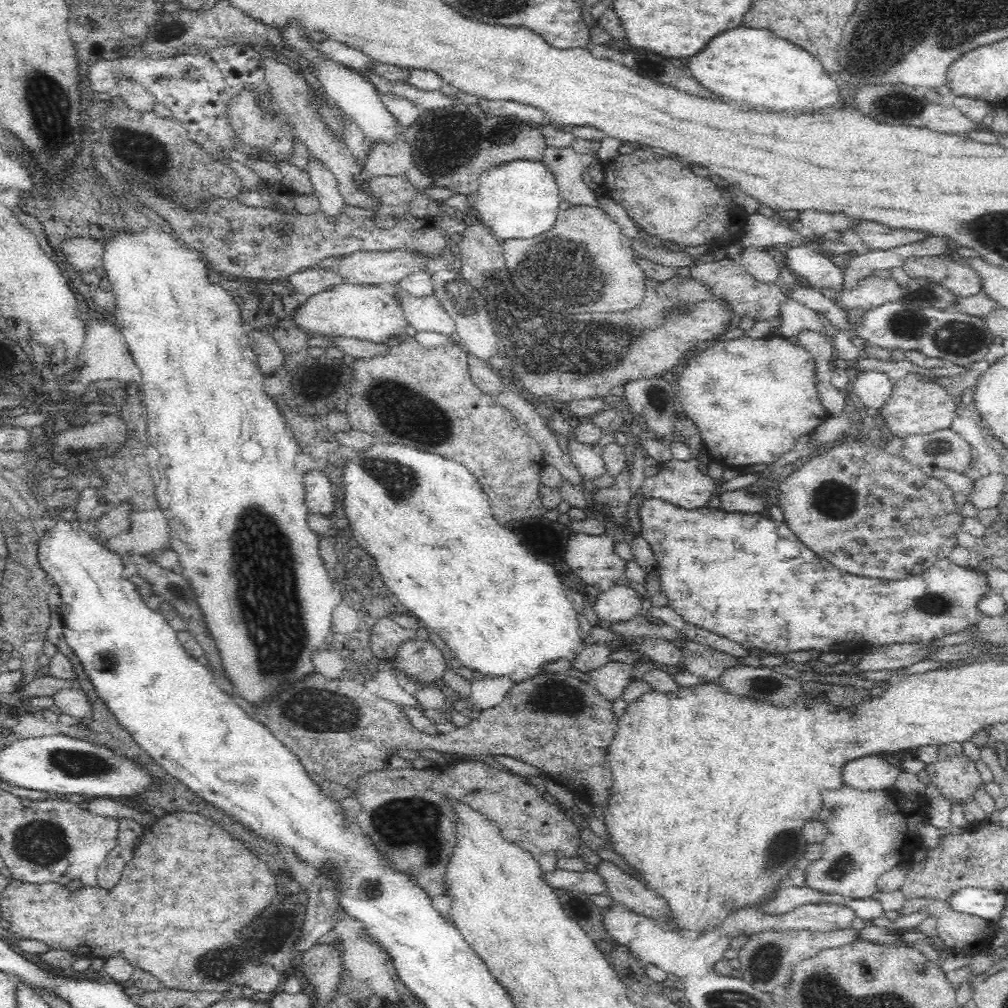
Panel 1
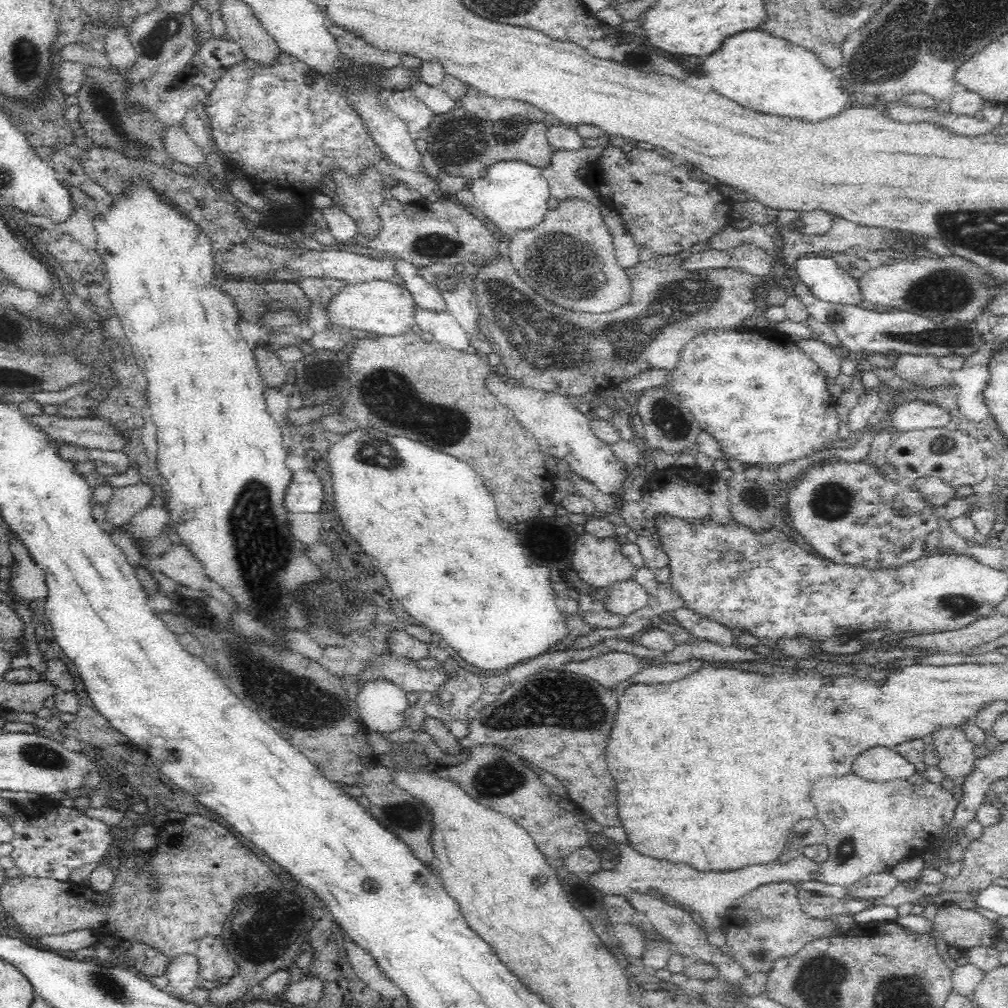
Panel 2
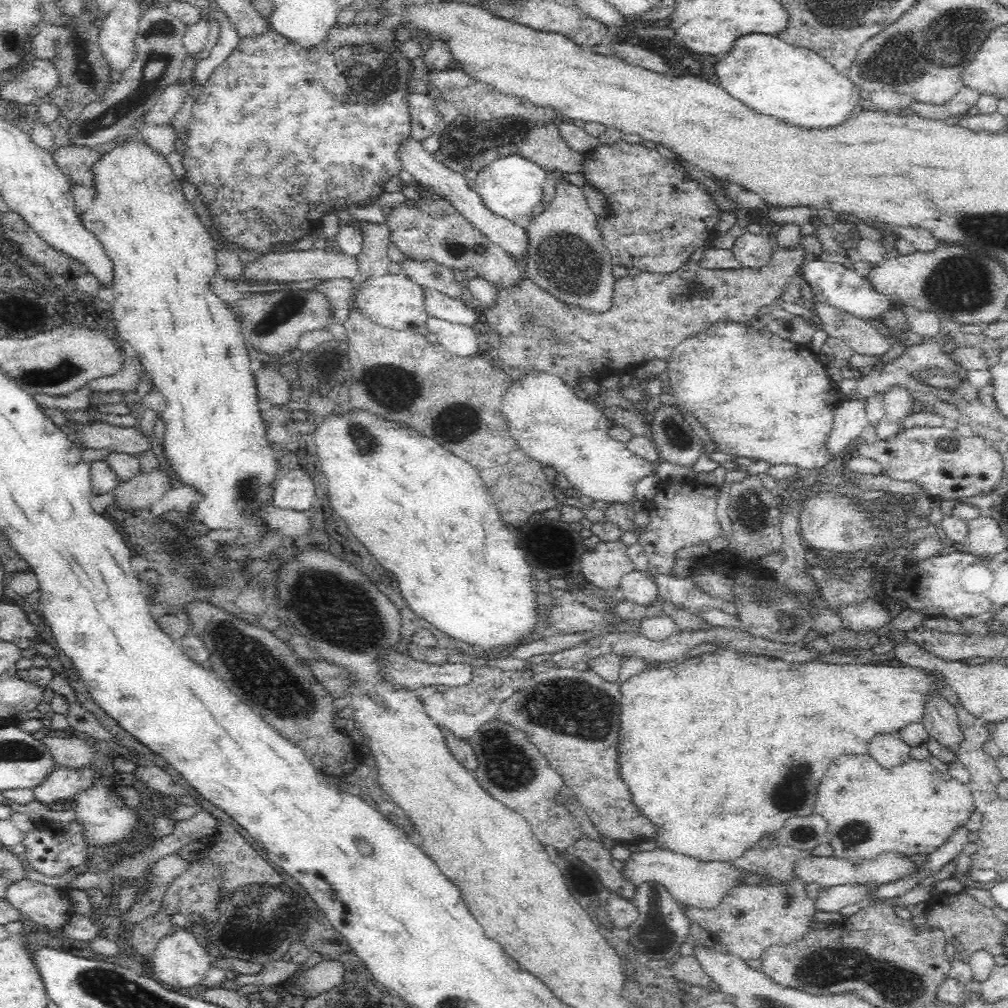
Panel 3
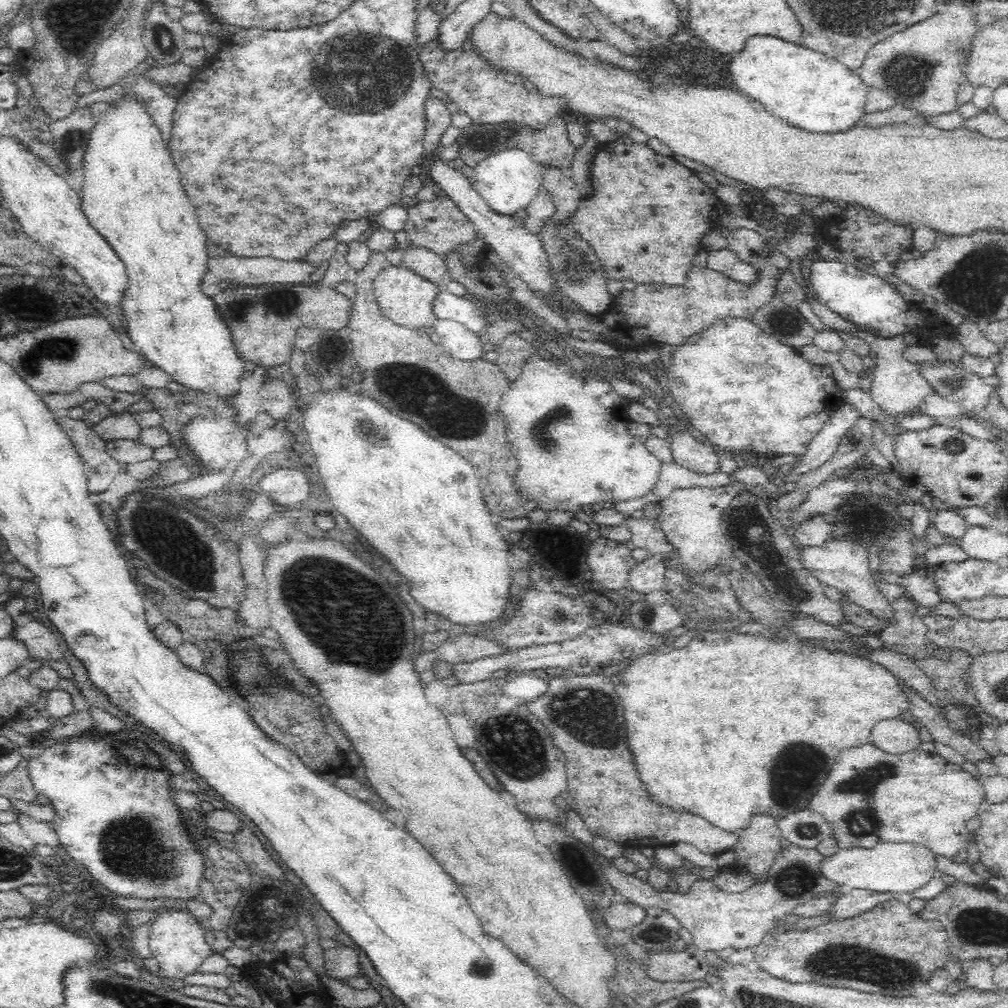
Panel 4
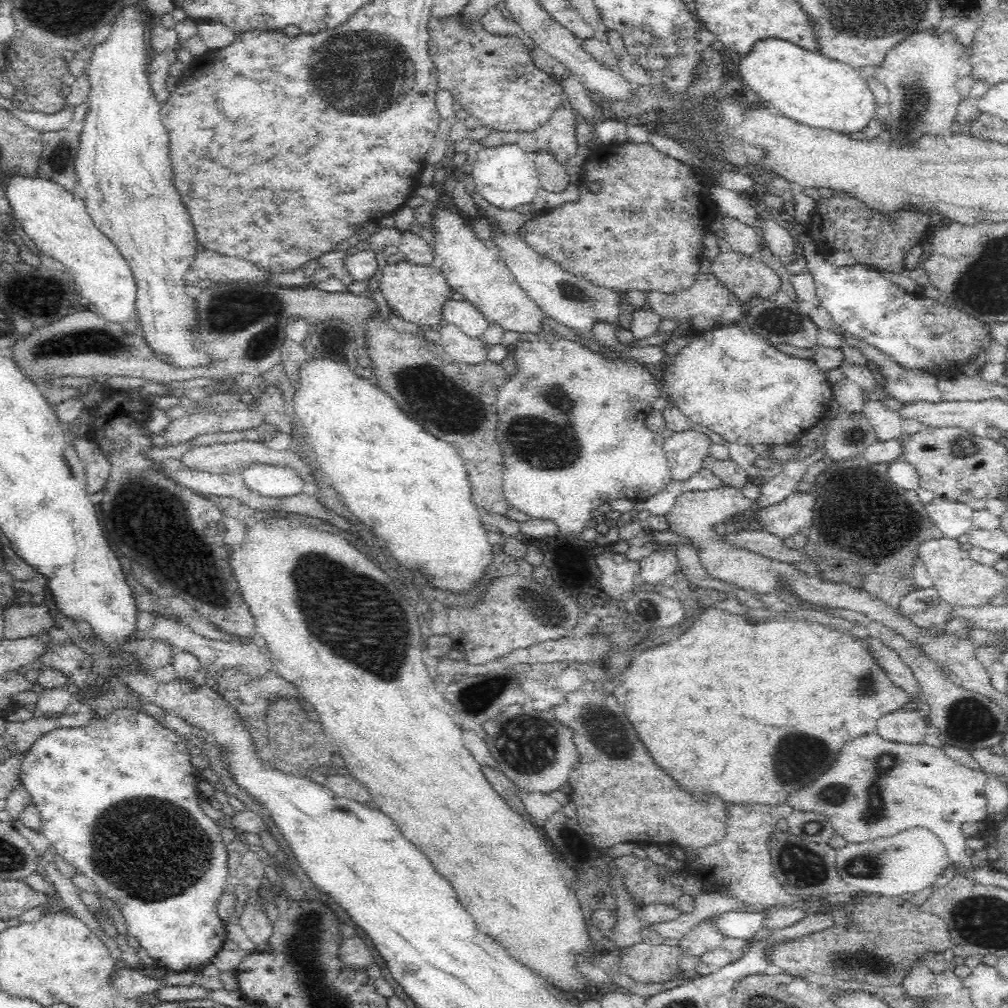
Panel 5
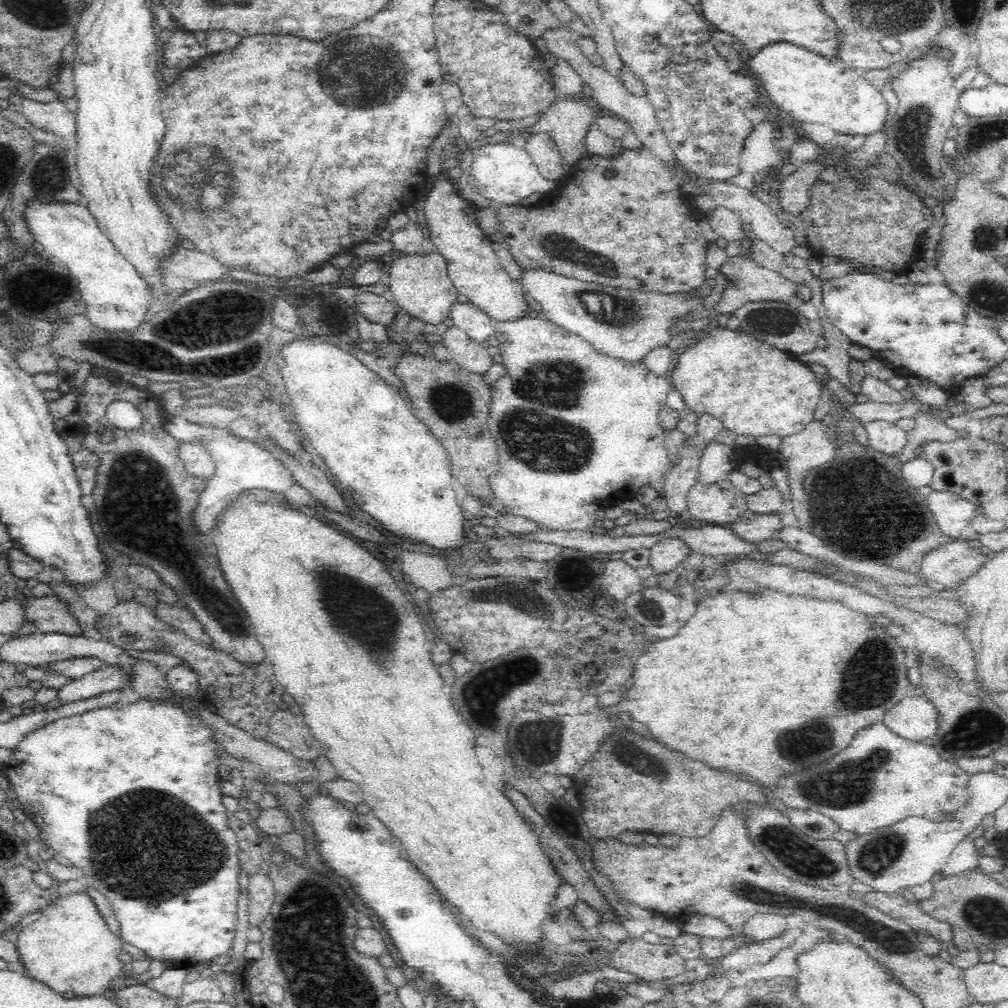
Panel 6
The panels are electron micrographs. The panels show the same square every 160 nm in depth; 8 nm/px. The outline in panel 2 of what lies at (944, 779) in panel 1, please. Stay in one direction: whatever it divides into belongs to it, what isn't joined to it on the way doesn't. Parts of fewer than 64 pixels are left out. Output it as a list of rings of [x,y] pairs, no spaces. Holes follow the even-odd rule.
[[[938,725],[930,735],[930,740],[940,755],[938,767],[951,780],[964,778],[972,770],[975,757],[972,751],[974,744],[966,736],[963,728]]]

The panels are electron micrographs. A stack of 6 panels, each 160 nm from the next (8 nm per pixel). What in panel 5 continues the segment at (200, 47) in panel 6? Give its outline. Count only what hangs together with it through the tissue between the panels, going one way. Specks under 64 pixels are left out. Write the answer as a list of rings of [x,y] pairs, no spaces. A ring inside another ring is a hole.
[[[164,49],[154,56],[154,60],[148,64],[148,75],[151,81],[156,99],[164,104],[168,100],[171,89],[171,77],[168,69],[178,59],[178,49]]]

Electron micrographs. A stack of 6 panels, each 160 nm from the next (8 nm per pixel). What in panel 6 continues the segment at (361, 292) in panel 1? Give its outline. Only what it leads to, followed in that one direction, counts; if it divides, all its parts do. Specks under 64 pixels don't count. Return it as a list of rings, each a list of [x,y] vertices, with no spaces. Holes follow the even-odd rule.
[[[440,251],[409,256],[393,255],[389,258],[389,263],[390,270],[385,284],[392,291],[396,303],[404,313],[420,319],[424,324],[443,322],[450,316],[458,291],[447,275],[446,259]]]

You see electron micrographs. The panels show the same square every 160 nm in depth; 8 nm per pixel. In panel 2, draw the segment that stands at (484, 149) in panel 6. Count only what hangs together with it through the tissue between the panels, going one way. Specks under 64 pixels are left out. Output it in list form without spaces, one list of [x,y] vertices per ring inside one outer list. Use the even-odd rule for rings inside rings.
[[[505,160],[488,167],[484,177],[472,180],[475,207],[481,210],[504,239],[518,230],[534,228],[542,222],[549,211],[549,186],[542,176],[541,168],[536,168],[521,160]]]

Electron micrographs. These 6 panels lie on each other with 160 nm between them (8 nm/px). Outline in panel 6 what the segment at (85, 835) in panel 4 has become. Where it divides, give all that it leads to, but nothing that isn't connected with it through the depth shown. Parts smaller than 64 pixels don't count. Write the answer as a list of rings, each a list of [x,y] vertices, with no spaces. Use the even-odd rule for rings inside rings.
[[[188,663],[179,664],[178,666],[172,667],[170,670],[165,670],[167,677],[168,691],[170,691],[170,700],[159,700],[159,698],[140,698],[138,702],[134,704],[114,704],[109,705],[106,708],[96,708],[90,709],[88,712],[83,712],[78,715],[72,715],[71,717],[64,717],[58,720],[53,720],[48,724],[42,725],[40,728],[34,729],[32,732],[24,733],[21,736],[21,739],[16,743],[16,746],[13,748],[10,760],[8,763],[2,763],[2,772],[3,776],[8,779],[10,783],[10,788],[14,790],[16,794],[16,800],[18,804],[22,806],[22,810],[27,814],[27,816],[38,826],[39,830],[42,830],[44,834],[44,840],[48,845],[50,845],[55,854],[63,856],[70,860],[74,867],[82,869],[84,872],[83,882],[88,884],[90,887],[94,887],[99,890],[113,907],[114,914],[118,922],[120,922],[120,936],[124,942],[132,944],[134,948],[142,950],[145,952],[149,958],[154,960],[160,960],[160,962],[165,962],[168,968],[174,967],[177,969],[186,969],[188,967],[194,966],[198,962],[214,960],[218,956],[230,956],[232,948],[234,948],[234,940],[236,940],[236,928],[238,928],[238,894],[240,894],[240,884],[238,884],[238,876],[240,876],[240,859],[238,859],[238,837],[236,833],[232,830],[232,827],[228,824],[228,810],[222,802],[222,796],[225,794],[222,793],[222,786],[220,786],[220,775],[218,774],[218,768],[222,764],[222,754],[224,754],[224,745],[218,741],[218,737],[214,735],[216,729],[210,727],[202,717],[198,709],[193,709],[191,706],[187,706],[187,703],[195,703],[197,706],[200,706],[197,701],[199,696],[200,686],[198,685],[199,676],[190,669]]]

